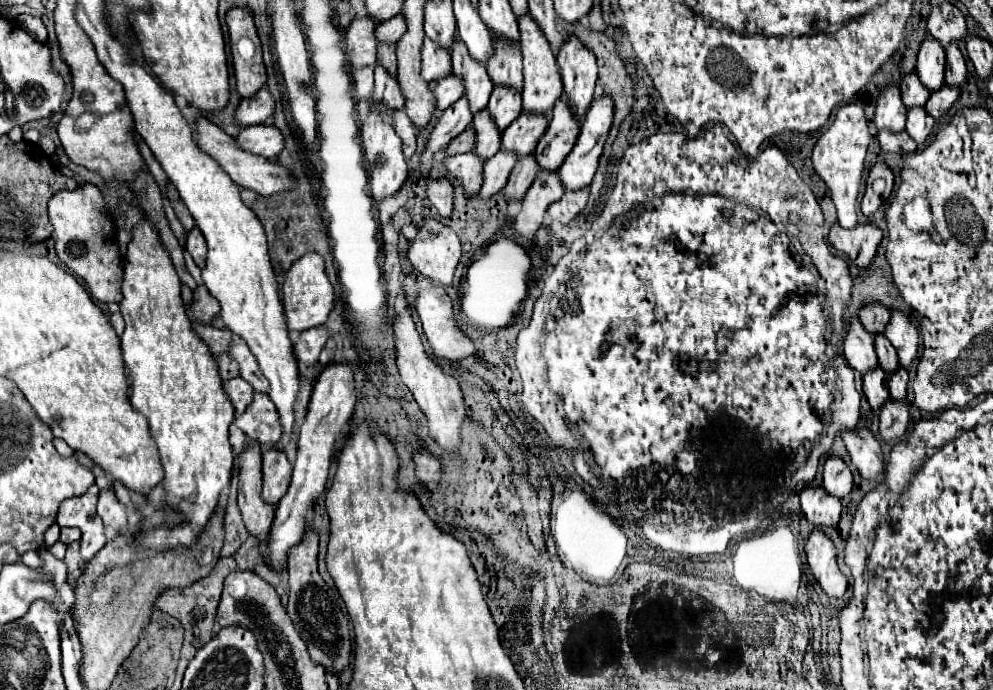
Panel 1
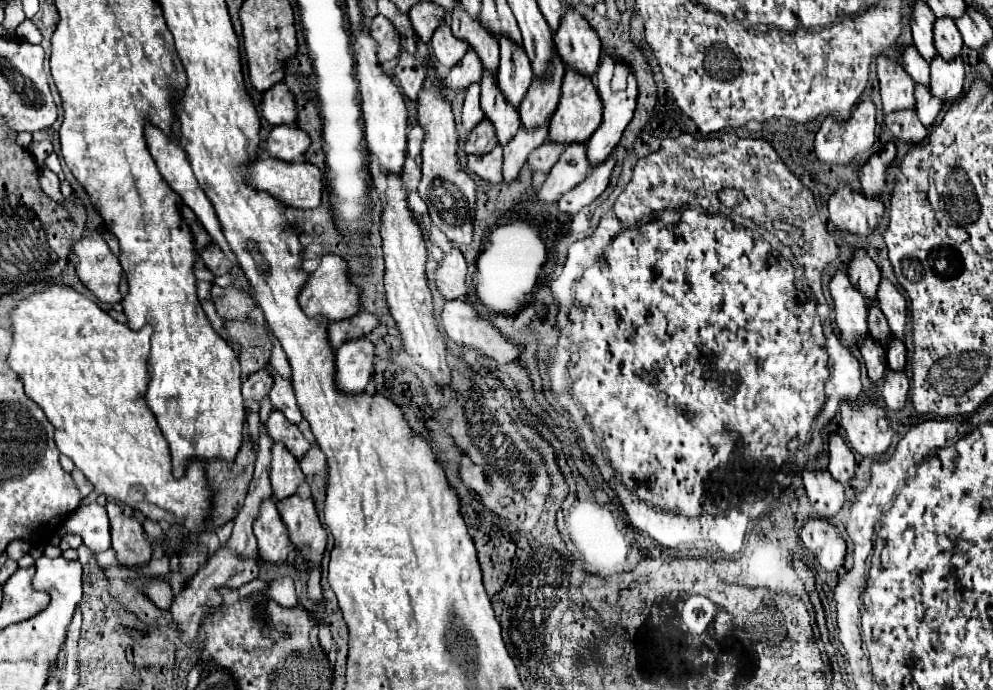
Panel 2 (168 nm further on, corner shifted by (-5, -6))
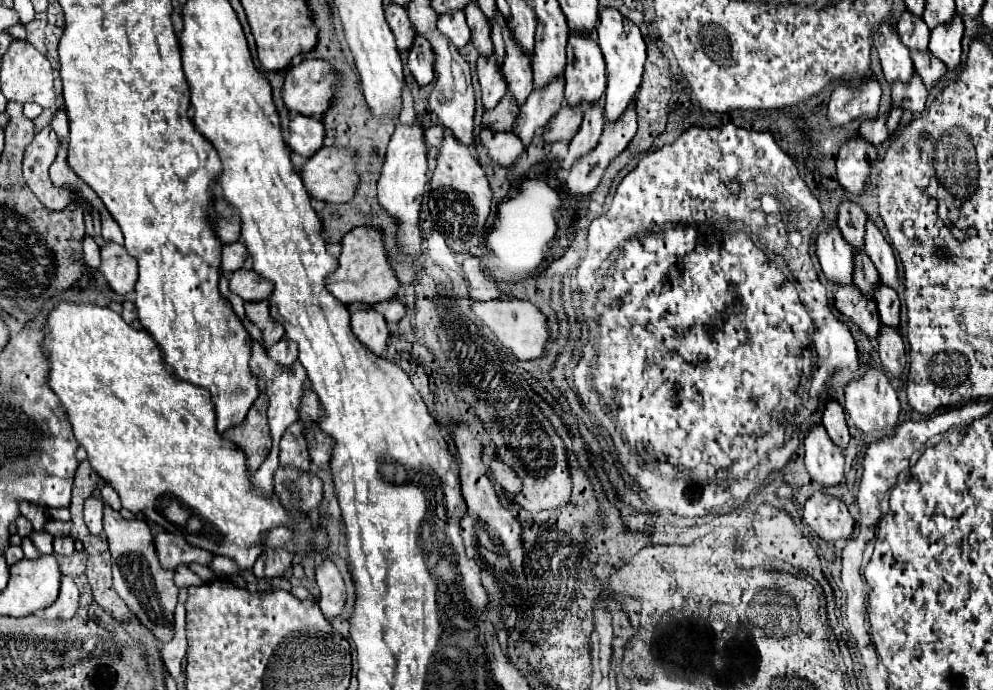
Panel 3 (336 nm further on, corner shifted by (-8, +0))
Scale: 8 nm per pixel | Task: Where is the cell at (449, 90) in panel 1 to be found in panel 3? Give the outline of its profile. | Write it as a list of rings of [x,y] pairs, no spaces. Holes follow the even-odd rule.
[[[469,1],[469,5],[463,9],[467,15],[467,23],[471,29],[471,43],[479,49],[481,55],[493,53],[493,41],[491,41],[491,25],[485,17],[485,13],[479,9],[477,1]]]

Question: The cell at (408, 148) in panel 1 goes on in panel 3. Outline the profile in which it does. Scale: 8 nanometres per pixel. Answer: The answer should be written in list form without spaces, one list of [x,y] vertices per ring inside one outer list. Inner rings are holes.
[[[433,125],[425,131],[425,145],[429,147],[431,157],[435,157],[439,153],[441,143],[443,143],[443,133],[445,133],[445,127],[441,127],[441,125]]]

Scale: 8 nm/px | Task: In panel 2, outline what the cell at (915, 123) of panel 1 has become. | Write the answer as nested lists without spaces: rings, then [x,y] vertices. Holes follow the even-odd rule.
[[[926,87],[916,89],[916,113],[926,129],[932,127],[940,109],[942,109],[942,101],[934,99],[934,95],[930,95],[930,89],[926,89]]]

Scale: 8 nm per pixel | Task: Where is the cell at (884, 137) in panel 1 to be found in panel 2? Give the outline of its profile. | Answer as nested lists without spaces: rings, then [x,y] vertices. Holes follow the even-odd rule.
[[[900,111],[898,115],[886,115],[884,123],[890,129],[890,133],[894,135],[894,139],[904,141],[908,145],[920,145],[928,135],[916,111]]]

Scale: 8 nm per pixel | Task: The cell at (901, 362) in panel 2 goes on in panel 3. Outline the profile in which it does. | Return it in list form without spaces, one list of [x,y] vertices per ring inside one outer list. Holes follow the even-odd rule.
[[[879,283],[873,297],[875,297],[877,307],[879,307],[881,323],[899,327],[899,297],[897,297],[897,293],[891,287],[887,287],[885,283]]]

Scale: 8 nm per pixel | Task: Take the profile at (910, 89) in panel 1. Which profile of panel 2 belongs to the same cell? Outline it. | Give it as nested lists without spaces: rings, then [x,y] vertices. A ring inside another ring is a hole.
[[[914,45],[906,47],[906,51],[904,51],[904,55],[902,55],[902,65],[904,65],[906,73],[914,79],[916,85],[930,87],[930,67],[928,67],[928,63],[918,55],[918,51],[916,51]]]

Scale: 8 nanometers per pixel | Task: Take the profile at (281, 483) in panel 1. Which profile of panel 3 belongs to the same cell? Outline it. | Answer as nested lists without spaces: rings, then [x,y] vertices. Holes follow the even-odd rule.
[[[295,421],[293,425],[289,425],[285,429],[281,443],[279,443],[279,463],[309,471],[311,457],[309,457],[309,449],[307,449],[307,441],[305,441],[303,421]]]

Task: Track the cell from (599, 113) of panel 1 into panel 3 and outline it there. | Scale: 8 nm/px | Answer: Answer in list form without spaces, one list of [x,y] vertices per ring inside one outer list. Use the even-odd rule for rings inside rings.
[[[601,7],[599,9],[599,23],[597,23],[597,43],[601,37],[601,53],[605,57],[607,65],[607,91],[605,91],[605,117],[609,121],[615,121],[615,117],[621,117],[623,109],[631,103],[631,99],[637,95],[641,77],[643,77],[643,65],[645,65],[645,41],[641,37],[639,27],[623,17],[613,7]]]

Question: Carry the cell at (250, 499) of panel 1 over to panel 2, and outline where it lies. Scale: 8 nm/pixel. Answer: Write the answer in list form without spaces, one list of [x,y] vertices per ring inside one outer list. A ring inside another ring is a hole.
[[[272,499],[262,501],[260,515],[254,521],[254,535],[258,539],[258,555],[264,561],[286,561],[294,549]]]

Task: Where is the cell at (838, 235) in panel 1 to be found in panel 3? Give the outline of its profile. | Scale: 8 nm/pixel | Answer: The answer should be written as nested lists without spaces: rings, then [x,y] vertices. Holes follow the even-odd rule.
[[[853,137],[841,145],[837,157],[837,175],[839,183],[847,193],[861,195],[865,181],[869,177],[871,165],[877,159],[877,149],[863,137]]]

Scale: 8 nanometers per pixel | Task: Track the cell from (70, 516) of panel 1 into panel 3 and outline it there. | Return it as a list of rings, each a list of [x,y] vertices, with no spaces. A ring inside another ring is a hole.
[[[89,497],[85,501],[83,515],[85,515],[85,523],[87,523],[89,531],[93,535],[101,535],[101,531],[103,531],[103,503],[93,499],[93,497]]]

